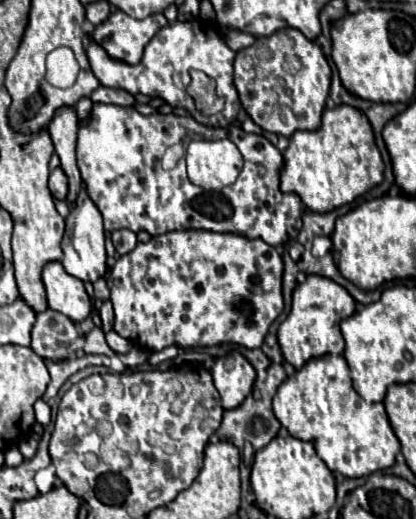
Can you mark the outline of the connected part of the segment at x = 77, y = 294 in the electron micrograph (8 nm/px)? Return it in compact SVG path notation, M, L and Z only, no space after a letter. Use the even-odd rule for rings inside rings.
M47 263L43 269L43 283L47 289L47 303L53 311L63 313L73 323L81 323L91 313L91 299L83 281L69 275L61 263Z

